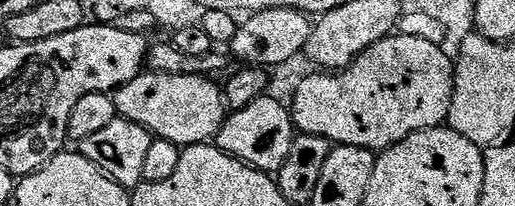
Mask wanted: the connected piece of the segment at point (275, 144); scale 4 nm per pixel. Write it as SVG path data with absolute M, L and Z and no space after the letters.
M270 97L257 98L252 100L252 104L234 110L220 128L216 139L218 149L266 176L273 175L284 160L288 160L288 152L292 152L296 137L296 127L289 109Z

